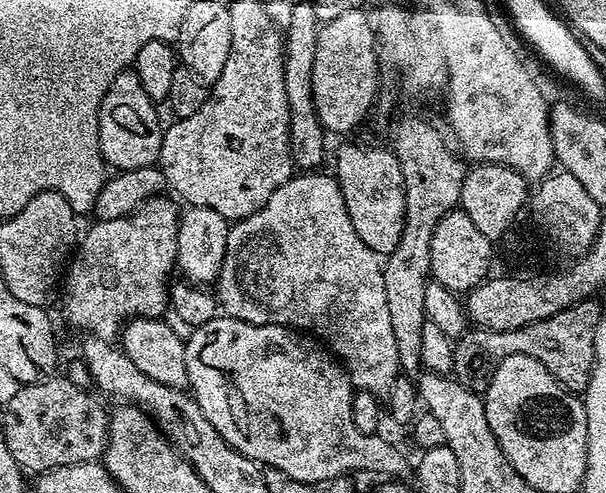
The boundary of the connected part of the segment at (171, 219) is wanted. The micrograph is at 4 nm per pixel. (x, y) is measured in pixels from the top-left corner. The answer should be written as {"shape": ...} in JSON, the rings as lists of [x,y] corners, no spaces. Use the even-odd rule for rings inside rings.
{"shape":[[[164,195],[154,196],[152,200],[142,204],[141,207],[134,210],[132,216],[124,216],[123,218],[115,218],[114,220],[97,220],[89,229],[84,229],[83,235],[80,237],[79,243],[76,245],[75,251],[72,253],[71,259],[67,264],[67,271],[63,276],[63,290],[65,293],[60,293],[61,312],[65,315],[65,320],[73,328],[78,328],[79,331],[85,332],[86,337],[94,336],[99,340],[113,342],[121,335],[122,328],[131,320],[135,320],[141,316],[149,316],[152,318],[164,317],[167,309],[170,307],[170,287],[171,279],[169,275],[175,272],[177,262],[177,225],[179,223],[179,208],[172,204],[172,199],[165,200]]]}

